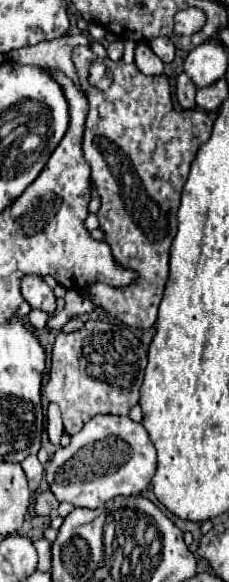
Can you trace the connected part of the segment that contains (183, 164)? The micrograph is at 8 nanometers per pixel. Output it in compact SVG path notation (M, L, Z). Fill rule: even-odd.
M75 46L71 58L89 100L83 156L91 166L91 186L101 198L99 228L115 262L137 274L131 284L121 288L97 282L79 292L89 294L95 306L125 326L147 330L157 320L157 308L169 276L169 248L177 234L181 190L195 152L211 136L213 120L201 108L175 112L165 74L145 76L135 64L105 58L103 64L113 72L113 84L107 90L97 90L89 84L89 66L97 62L93 50Z

